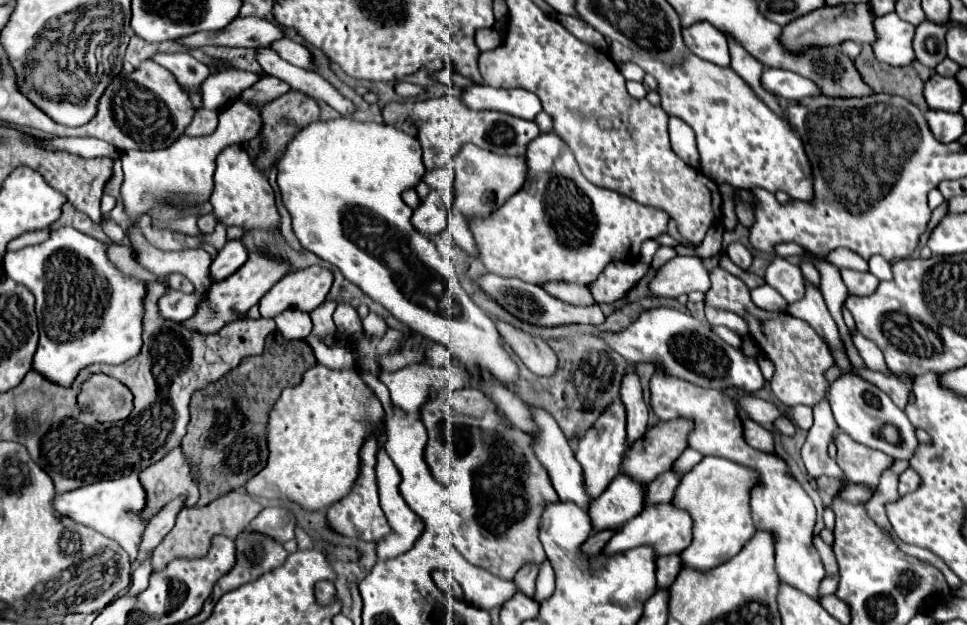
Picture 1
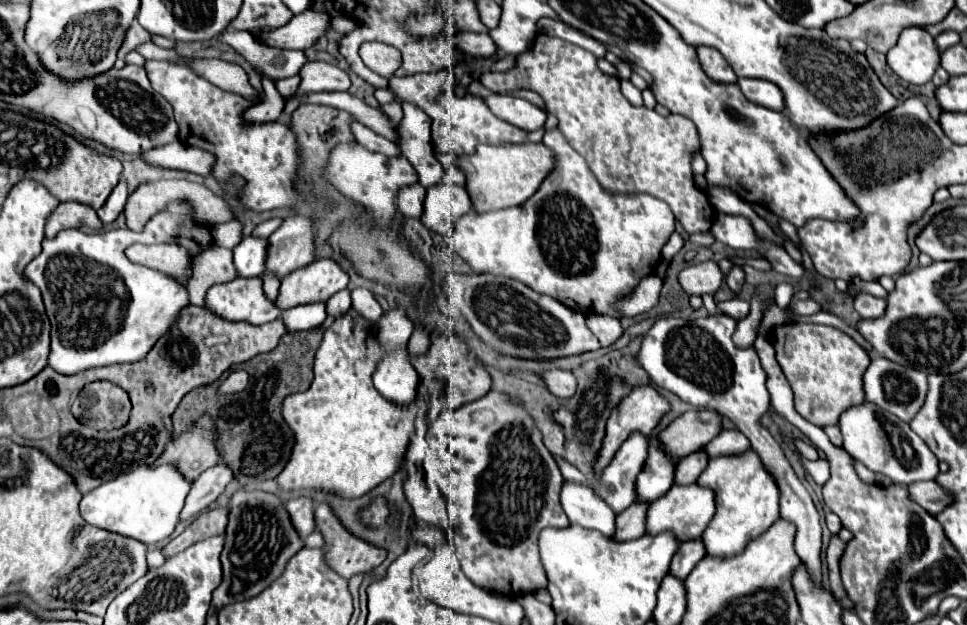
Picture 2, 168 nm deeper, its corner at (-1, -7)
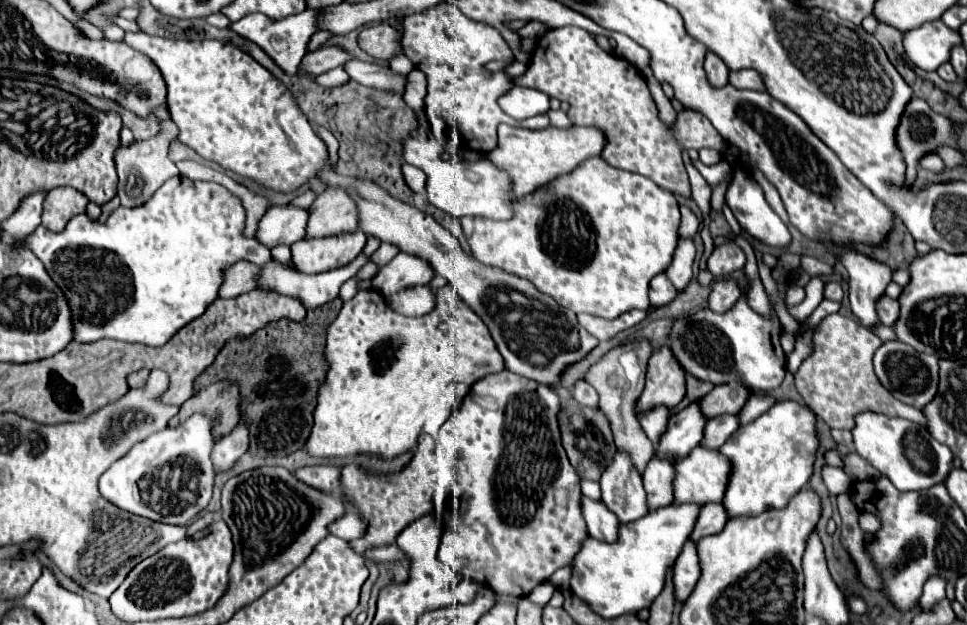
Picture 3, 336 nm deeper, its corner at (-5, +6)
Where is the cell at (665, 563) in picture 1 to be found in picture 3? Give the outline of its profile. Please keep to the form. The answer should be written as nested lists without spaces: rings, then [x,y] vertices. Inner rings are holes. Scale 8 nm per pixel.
[[[707,503],[703,509],[701,509],[701,515],[697,519],[697,525],[691,533],[691,539],[693,541],[699,541],[707,535],[715,535],[715,533],[721,533],[725,523],[727,523],[729,515],[725,515],[725,507],[723,503]]]

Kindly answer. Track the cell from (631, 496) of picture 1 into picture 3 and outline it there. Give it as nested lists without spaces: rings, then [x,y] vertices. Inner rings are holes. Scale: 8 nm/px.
[[[695,401],[687,405],[669,419],[667,433],[661,437],[661,443],[655,453],[669,459],[683,459],[693,447],[701,443],[705,423],[707,417],[703,415],[699,403]]]

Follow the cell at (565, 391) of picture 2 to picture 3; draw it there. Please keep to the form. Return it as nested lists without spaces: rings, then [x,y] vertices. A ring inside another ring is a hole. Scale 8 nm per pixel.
[[[579,381],[579,383],[573,387],[573,391],[575,391],[575,401],[579,401],[581,405],[599,407],[599,395],[597,395],[597,391],[595,391],[589,383]]]

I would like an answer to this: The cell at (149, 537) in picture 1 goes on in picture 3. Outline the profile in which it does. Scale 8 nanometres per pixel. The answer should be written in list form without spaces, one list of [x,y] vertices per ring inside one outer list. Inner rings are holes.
[[[239,423],[231,433],[227,433],[213,451],[213,463],[217,471],[227,471],[233,463],[249,449],[249,431]]]

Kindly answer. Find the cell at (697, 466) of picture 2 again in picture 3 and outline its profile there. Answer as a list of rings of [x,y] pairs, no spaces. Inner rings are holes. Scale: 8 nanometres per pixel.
[[[719,415],[717,419],[709,419],[705,427],[705,437],[701,443],[707,447],[719,449],[737,429],[739,429],[737,415]]]

